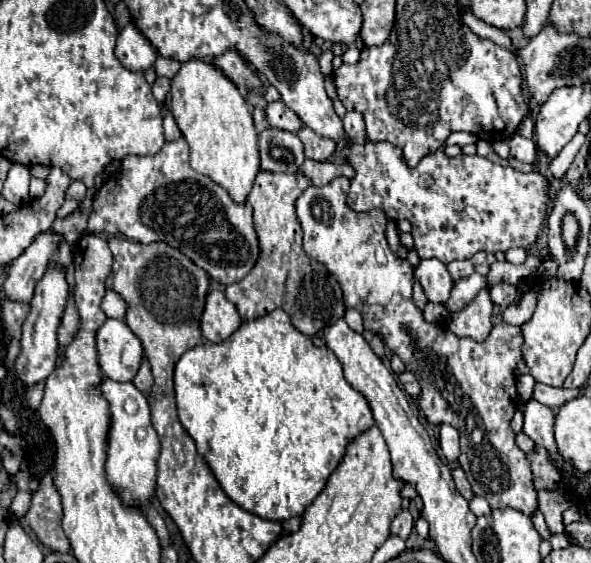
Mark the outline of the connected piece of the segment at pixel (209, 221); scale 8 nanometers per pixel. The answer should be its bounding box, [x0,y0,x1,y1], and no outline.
[86,138,260,286]

